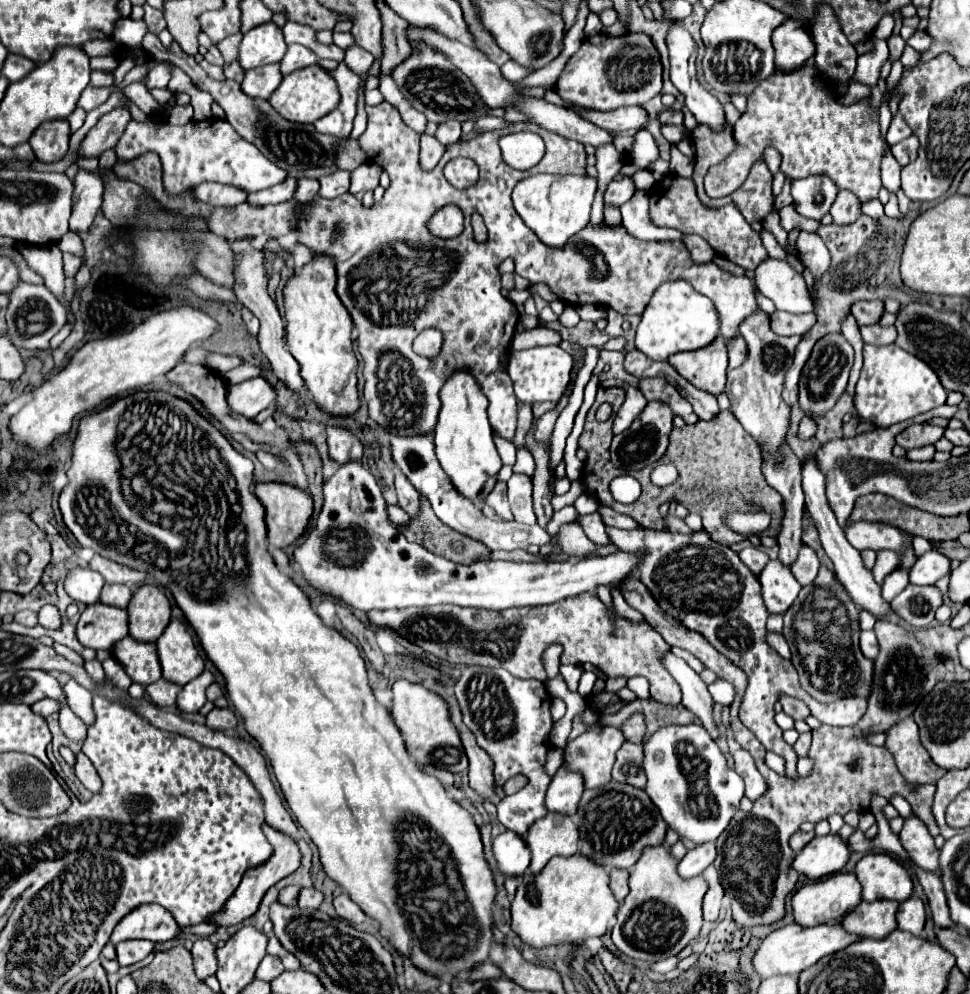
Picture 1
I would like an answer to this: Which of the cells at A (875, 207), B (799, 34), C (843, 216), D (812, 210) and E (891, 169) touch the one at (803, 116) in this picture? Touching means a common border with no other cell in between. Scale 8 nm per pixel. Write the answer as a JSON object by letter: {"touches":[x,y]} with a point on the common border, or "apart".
{"A":{"touches":[868,200]},"B":{"touches":[791,70]},"C":{"touches":[853,194]},"D":{"touches":[821,175]},"E":{"touches":[880,166]}}

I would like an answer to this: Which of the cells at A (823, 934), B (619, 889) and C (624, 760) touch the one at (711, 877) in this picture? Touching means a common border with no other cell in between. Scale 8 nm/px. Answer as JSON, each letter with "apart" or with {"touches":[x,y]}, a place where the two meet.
{"A":"apart","B":"apart","C":"apart"}

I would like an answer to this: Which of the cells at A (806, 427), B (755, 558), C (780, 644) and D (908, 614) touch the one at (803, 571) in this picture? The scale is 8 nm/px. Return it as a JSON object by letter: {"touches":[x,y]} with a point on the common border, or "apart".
{"A":"apart","B":"apart","C":"apart","D":"apart"}

